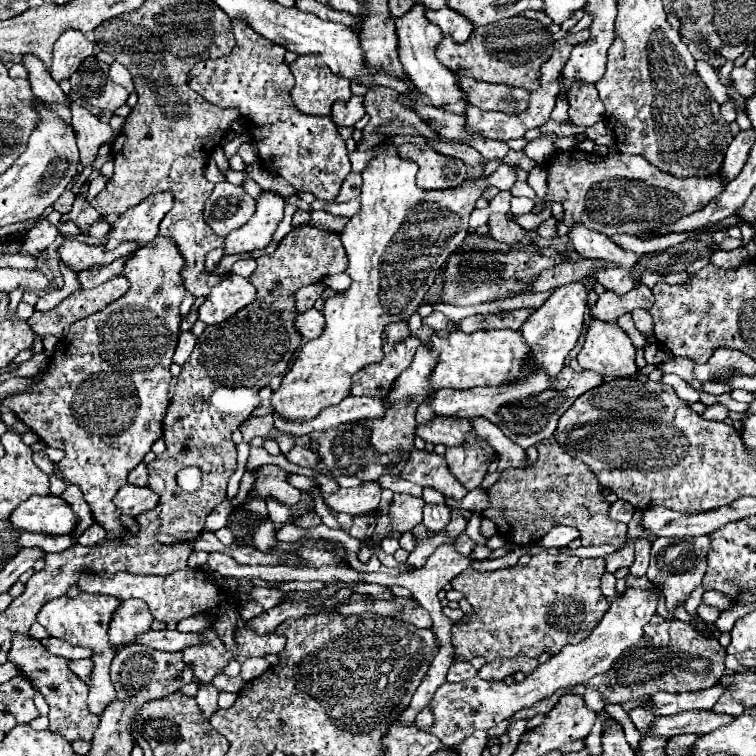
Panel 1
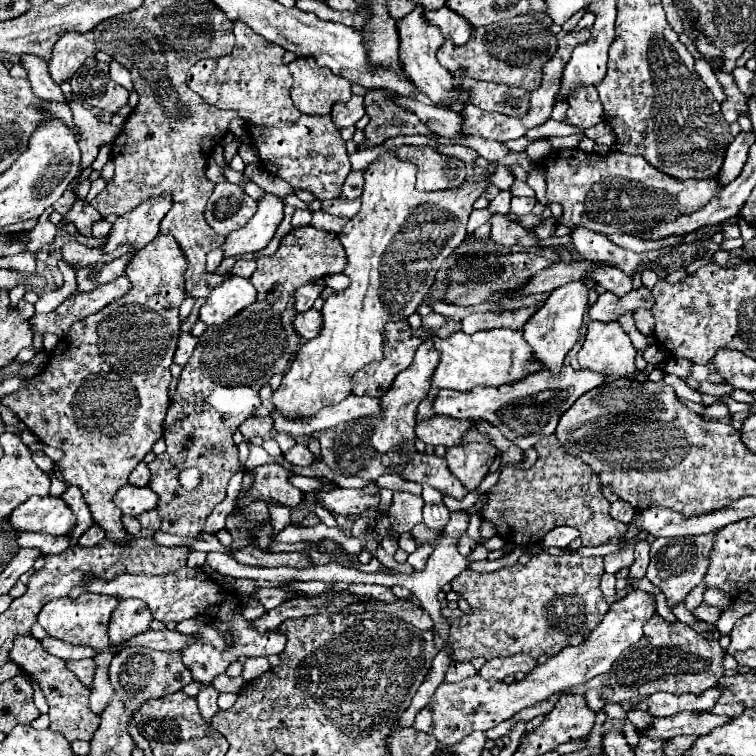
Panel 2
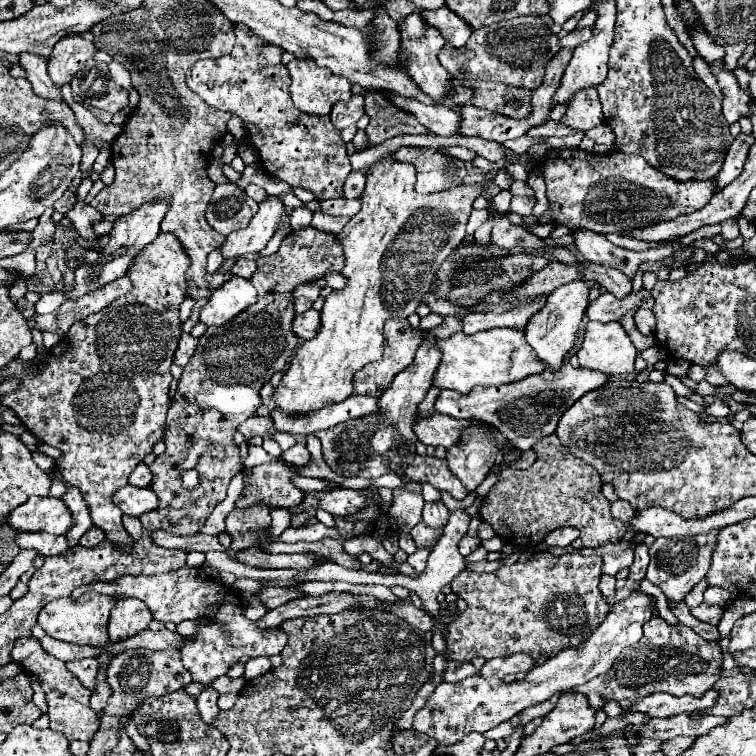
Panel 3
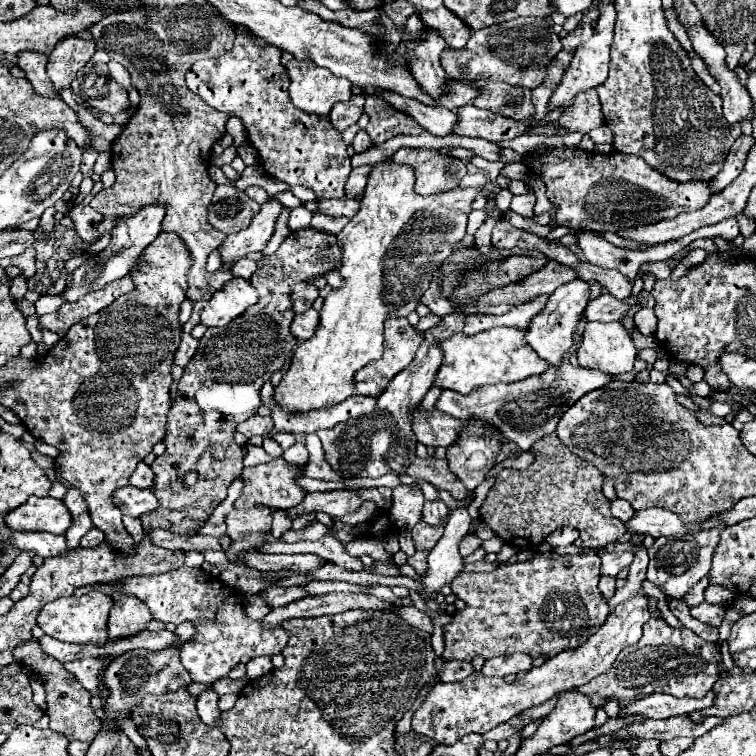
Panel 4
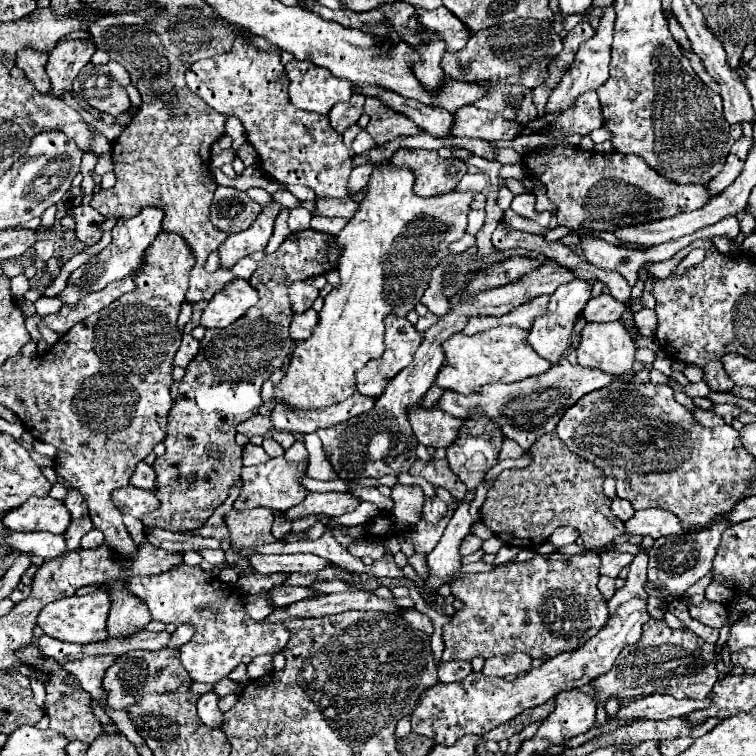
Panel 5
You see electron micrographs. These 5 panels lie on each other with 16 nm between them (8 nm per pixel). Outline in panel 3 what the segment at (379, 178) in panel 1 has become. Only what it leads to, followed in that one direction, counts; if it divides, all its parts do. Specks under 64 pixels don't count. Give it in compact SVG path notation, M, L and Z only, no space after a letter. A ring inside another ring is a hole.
M394 154L382 156L368 168L364 194L360 198L362 208L354 218L350 218L350 222L338 234L346 258L342 274L348 278L348 286L344 290L334 290L326 298L324 308L320 312L322 326L316 338L306 340L304 344L298 346L290 370L284 372L280 386L274 390L272 400L276 408L280 408L284 414L308 416L324 406L338 404L344 398L348 398L352 394L352 376L356 374L356 370L364 368L374 360L380 360L382 356L384 324L388 320L408 318L412 312L416 312L418 304L422 304L424 294L430 290L442 262L462 244L472 204L484 192L486 184L476 186L464 184L448 192L420 194L414 188L414 176L416 168L412 168L412 164L398 162ZM500 168L500 170L496 172L496 176L494 176L490 182L492 182L492 184L496 184L498 188L502 188L502 190L508 190L508 188L510 188L510 184L512 184L514 180L512 180L512 176L506 172L506 168Z

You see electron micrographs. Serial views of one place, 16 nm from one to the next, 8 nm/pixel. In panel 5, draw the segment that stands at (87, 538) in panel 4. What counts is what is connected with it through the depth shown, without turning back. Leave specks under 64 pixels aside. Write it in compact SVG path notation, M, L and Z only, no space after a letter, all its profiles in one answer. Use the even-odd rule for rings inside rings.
M92 528L86 536L82 536L82 546L84 548L96 548L104 542L104 534L100 534L96 528Z

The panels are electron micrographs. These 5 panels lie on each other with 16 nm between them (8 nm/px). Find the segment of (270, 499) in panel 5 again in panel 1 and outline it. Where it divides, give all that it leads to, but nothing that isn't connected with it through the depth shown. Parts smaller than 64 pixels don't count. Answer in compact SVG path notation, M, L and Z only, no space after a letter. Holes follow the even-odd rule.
M262 466L258 468L258 478L250 490L250 496L266 498L268 494L284 502L286 506L296 504L300 500L300 490L286 482L286 472L278 466Z

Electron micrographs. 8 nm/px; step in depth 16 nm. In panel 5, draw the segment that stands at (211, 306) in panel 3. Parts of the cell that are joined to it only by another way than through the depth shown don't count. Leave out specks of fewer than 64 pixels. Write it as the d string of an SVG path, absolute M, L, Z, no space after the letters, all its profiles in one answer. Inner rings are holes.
M232 280L224 286L222 292L216 292L208 306L202 310L200 324L206 328L224 328L240 318L250 306L258 302L256 288L246 280Z

